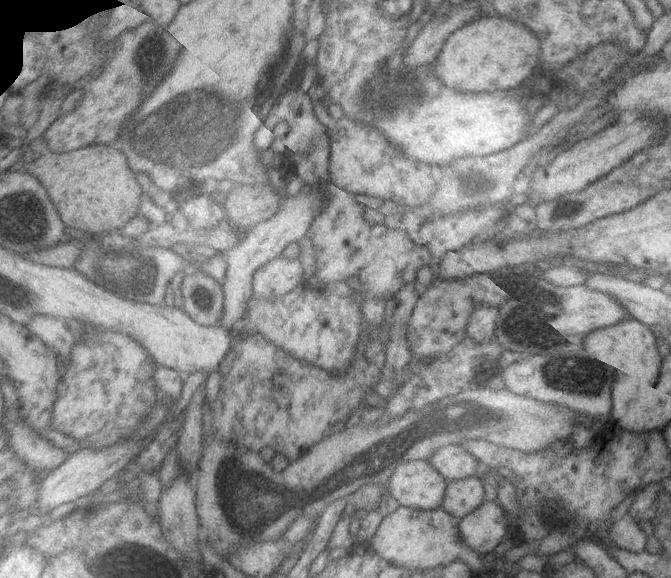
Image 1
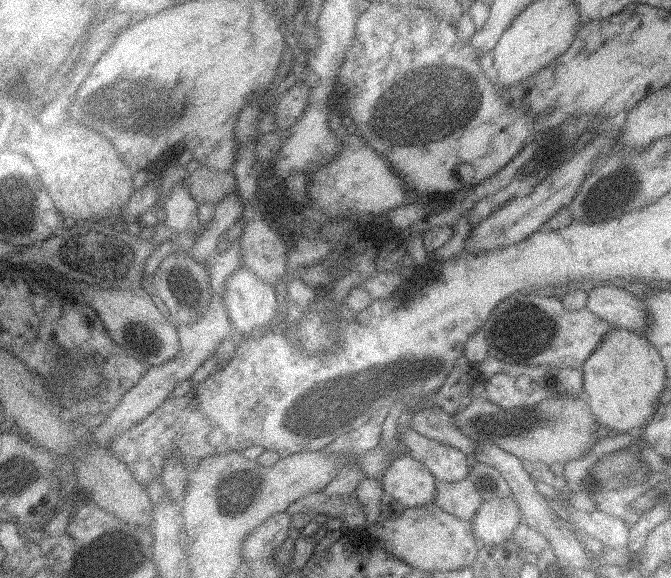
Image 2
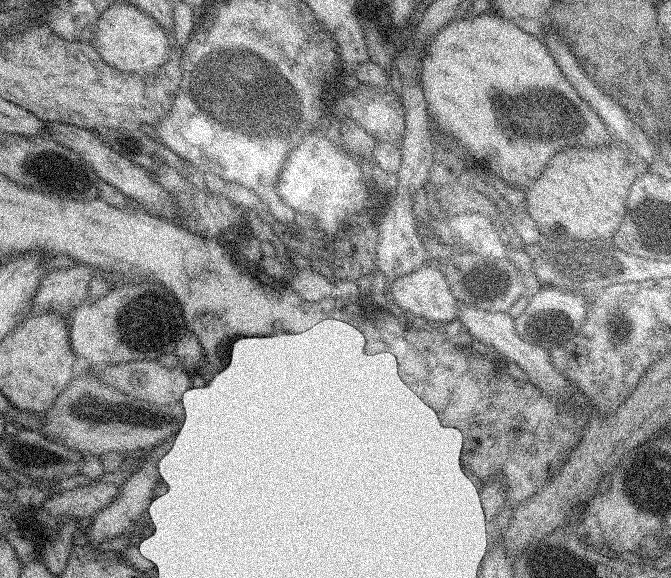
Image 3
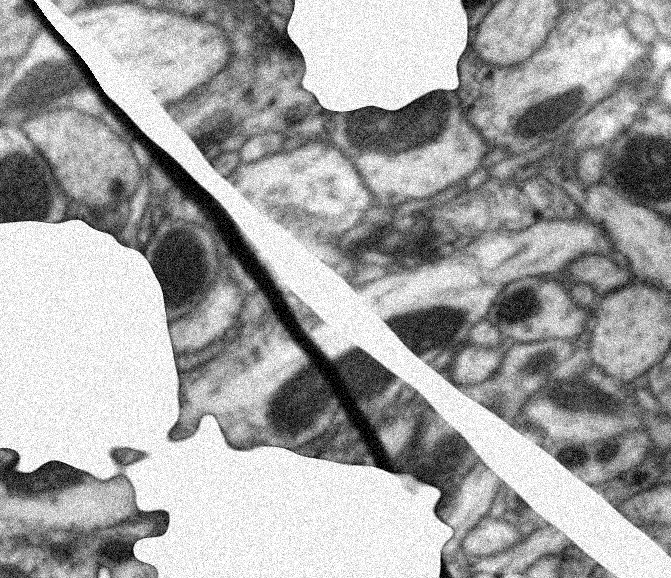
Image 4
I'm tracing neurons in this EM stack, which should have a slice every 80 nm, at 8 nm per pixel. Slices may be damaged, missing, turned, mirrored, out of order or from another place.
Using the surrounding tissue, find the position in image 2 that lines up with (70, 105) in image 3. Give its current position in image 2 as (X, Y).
(612, 89)

